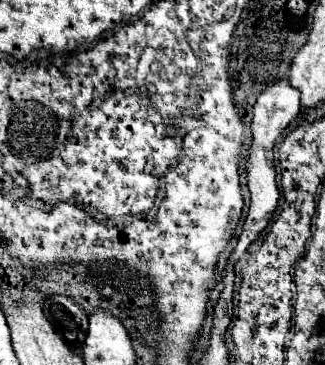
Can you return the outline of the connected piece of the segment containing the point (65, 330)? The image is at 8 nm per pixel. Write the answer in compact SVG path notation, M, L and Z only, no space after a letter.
M52 296L44 302L44 314L70 348L84 344L88 334L88 316L80 304L66 296Z

